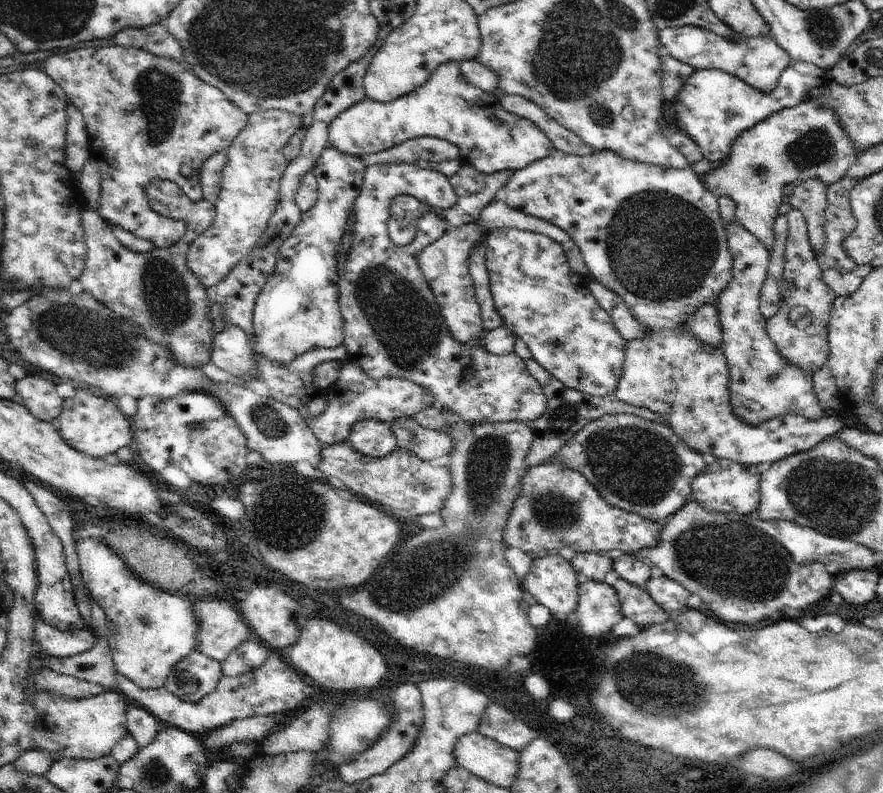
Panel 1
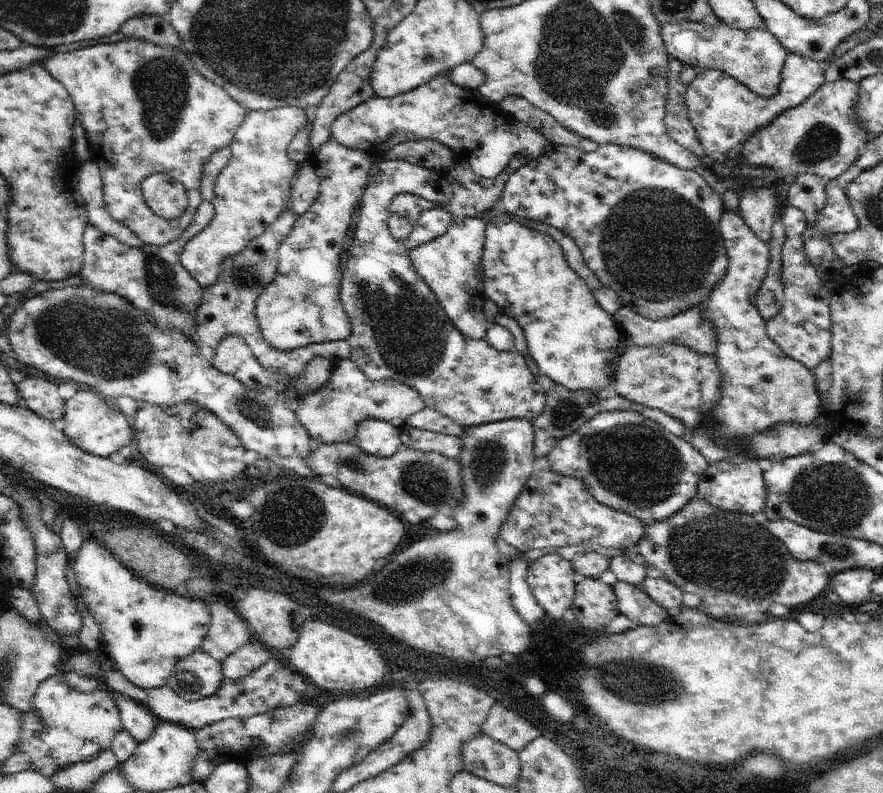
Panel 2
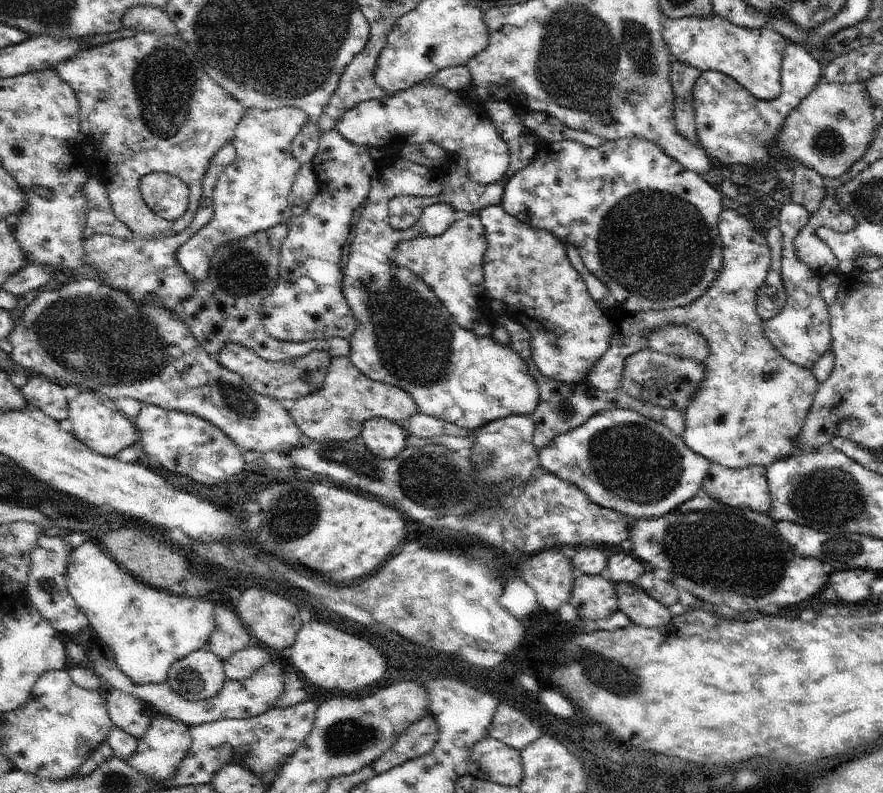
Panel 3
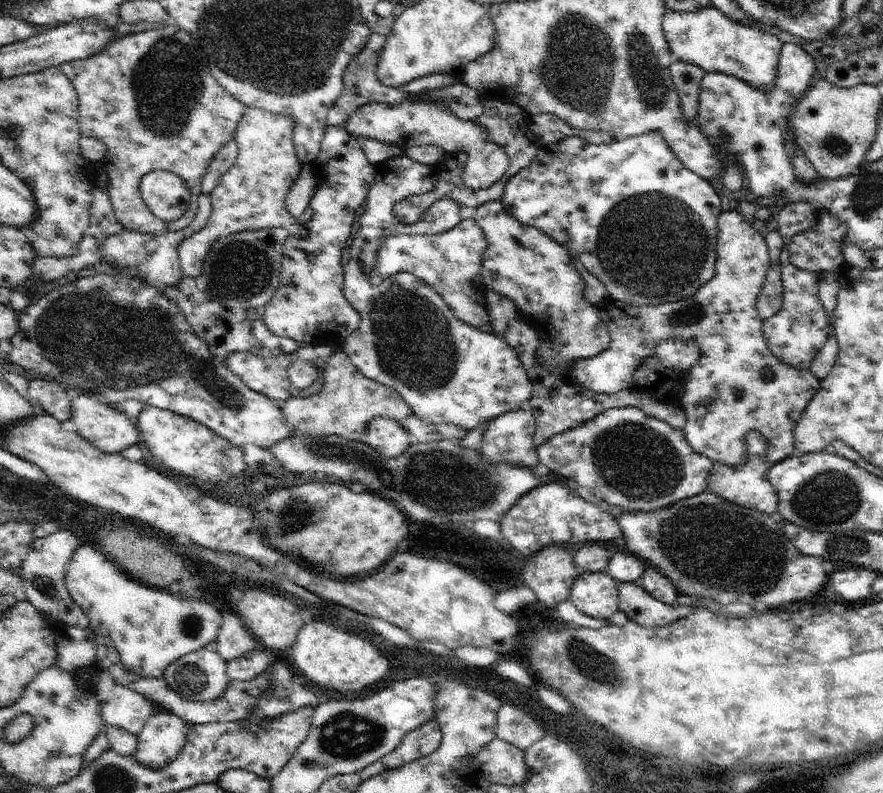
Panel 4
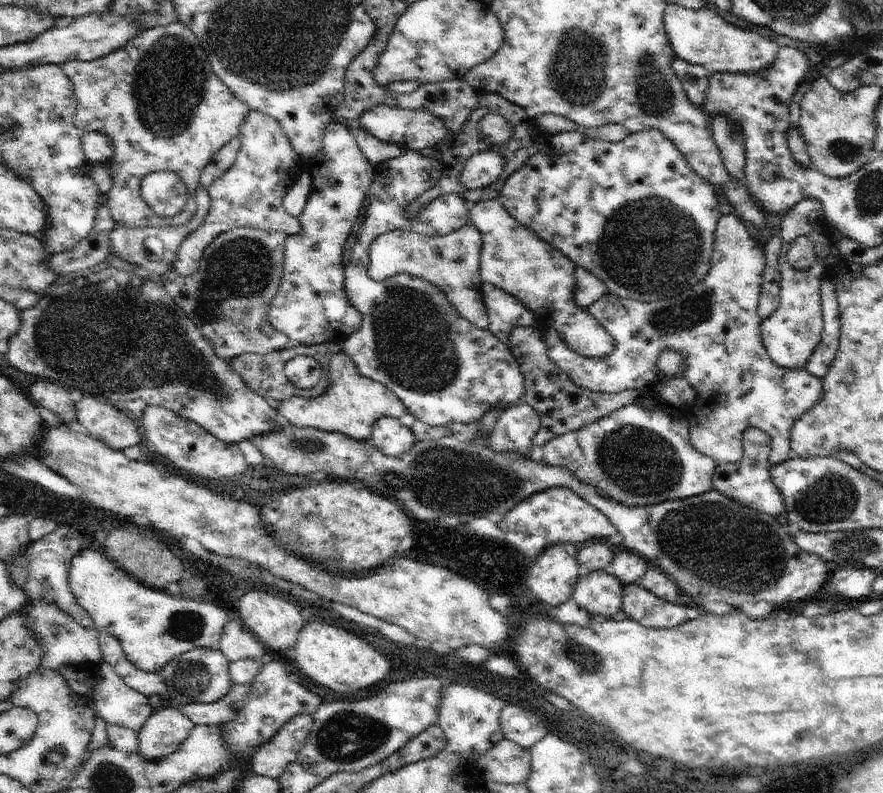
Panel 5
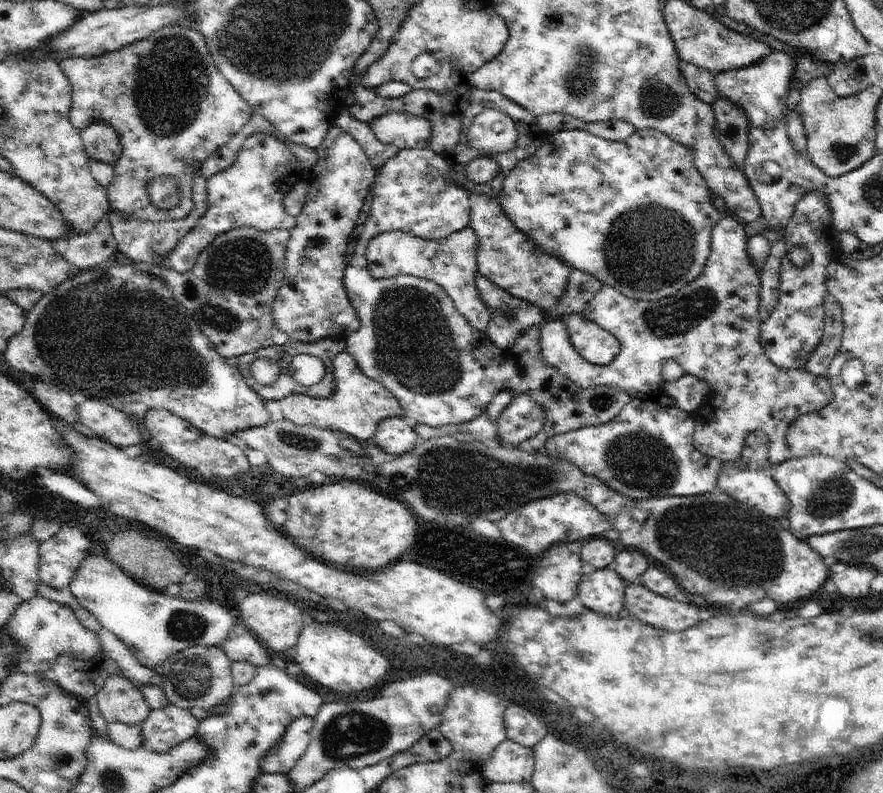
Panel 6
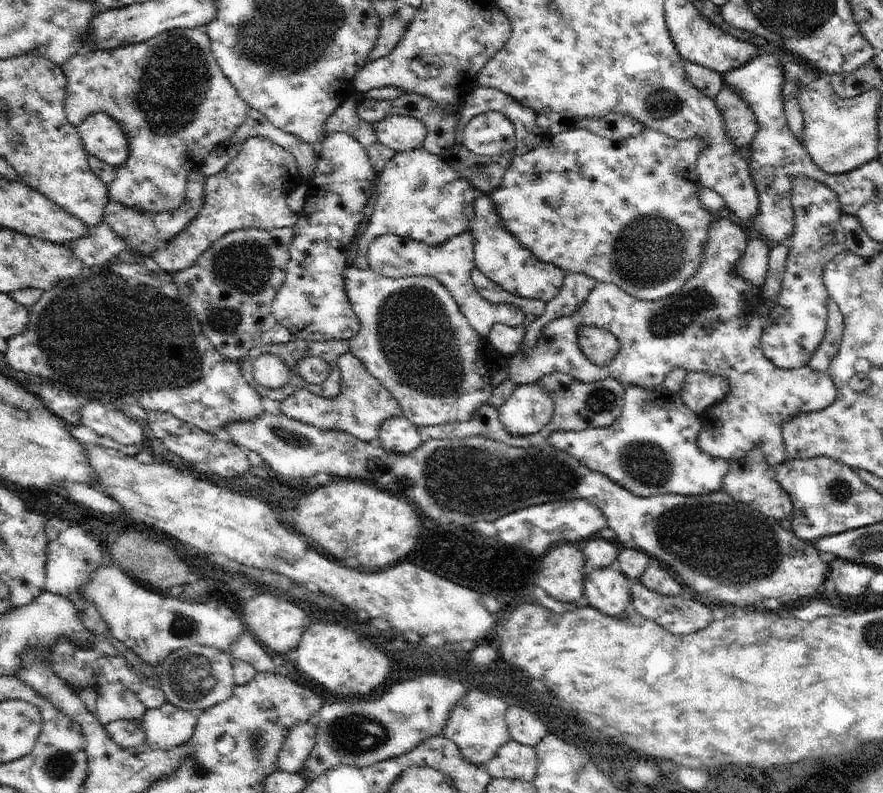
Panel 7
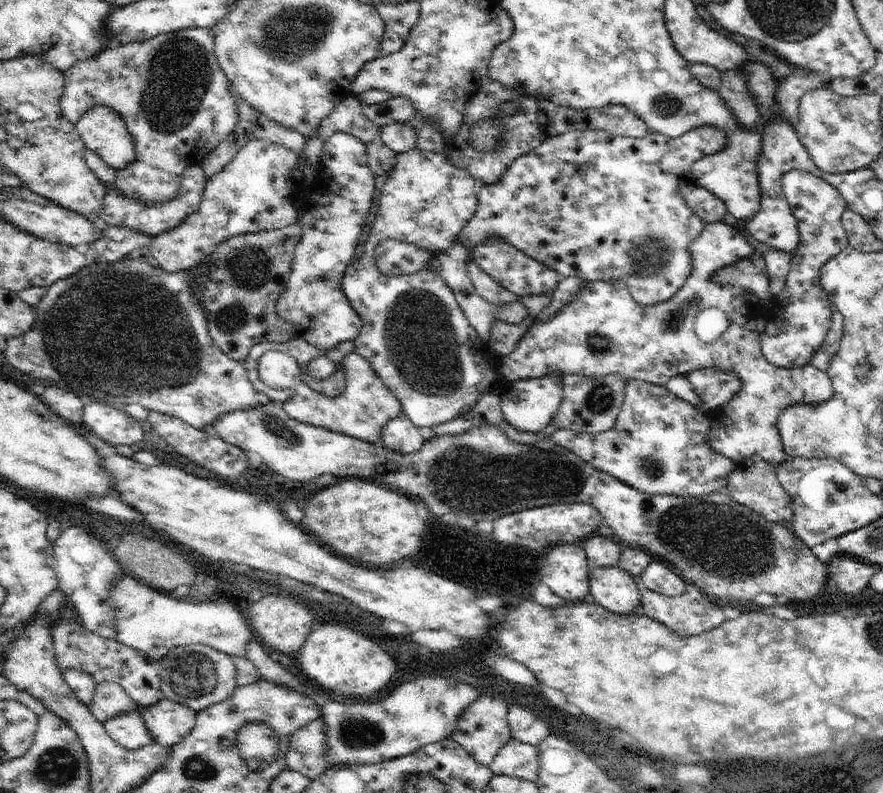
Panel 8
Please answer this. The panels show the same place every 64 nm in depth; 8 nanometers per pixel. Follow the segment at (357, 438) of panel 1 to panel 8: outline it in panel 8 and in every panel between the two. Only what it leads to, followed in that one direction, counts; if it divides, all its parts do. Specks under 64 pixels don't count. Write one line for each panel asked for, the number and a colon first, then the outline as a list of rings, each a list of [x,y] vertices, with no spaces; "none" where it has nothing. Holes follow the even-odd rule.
2: [[[363,420],[357,424],[357,432],[351,440],[363,452],[375,458],[389,458],[393,456],[403,444],[399,438],[397,424],[389,424],[385,420]]]
3: [[[371,418],[361,426],[359,442],[361,446],[367,446],[377,458],[381,460],[391,460],[397,454],[401,454],[405,446],[405,436],[407,432],[385,418]]]
4: [[[373,418],[367,424],[361,442],[371,446],[377,454],[389,460],[401,456],[413,444],[411,434],[391,418]]]
5: [[[379,418],[377,422],[373,422],[369,442],[383,456],[399,458],[417,442],[417,438],[397,418]]]
6: [[[385,418],[377,424],[373,442],[391,456],[403,456],[419,444],[419,436],[403,418]]]
7: [[[405,416],[385,420],[379,426],[377,438],[379,438],[379,446],[393,454],[409,454],[423,444],[419,430]]]
8: [[[397,416],[383,426],[381,440],[383,440],[383,446],[389,448],[389,452],[415,454],[425,444],[427,436],[423,430],[413,426],[409,418]]]

